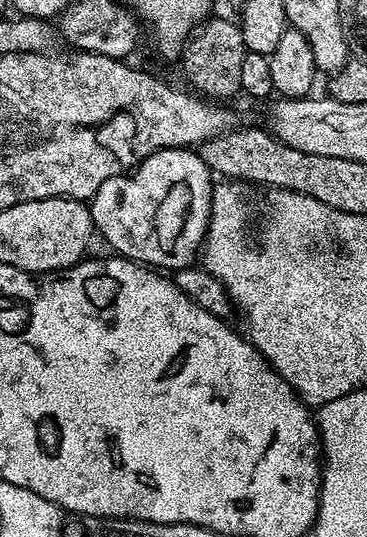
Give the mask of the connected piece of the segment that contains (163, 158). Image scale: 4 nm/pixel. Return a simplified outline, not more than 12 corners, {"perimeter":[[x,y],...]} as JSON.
{"perimeter":[[191,148],[105,180],[92,227],[163,272],[207,237],[213,175]]}

